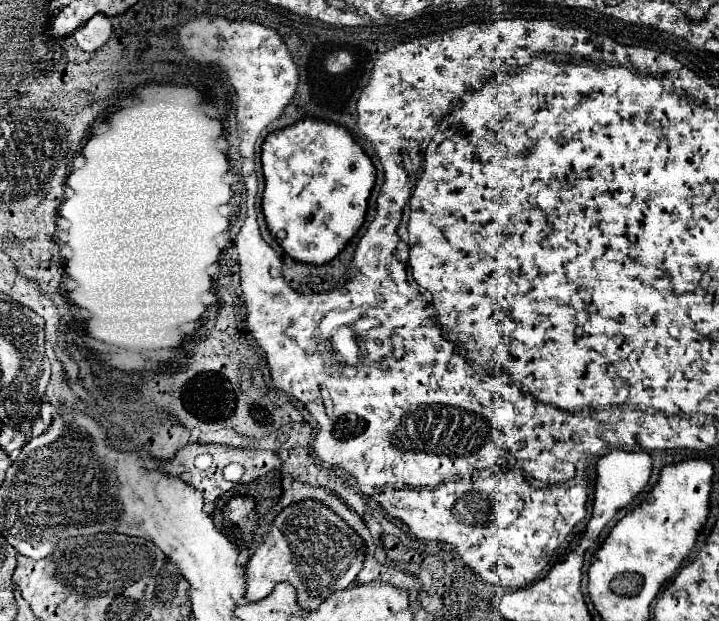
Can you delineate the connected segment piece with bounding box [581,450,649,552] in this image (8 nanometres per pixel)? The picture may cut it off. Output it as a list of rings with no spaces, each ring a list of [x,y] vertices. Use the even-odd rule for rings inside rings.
[[[611,450],[609,454],[601,456],[597,460],[597,476],[595,476],[595,500],[593,500],[593,514],[585,526],[585,538],[581,542],[581,552],[585,552],[589,546],[593,546],[599,538],[599,532],[609,524],[609,520],[617,514],[619,508],[625,508],[635,494],[641,492],[641,488],[645,486],[647,482],[647,474],[645,470],[641,472],[639,470],[639,464],[641,464],[641,470],[643,470],[643,452],[621,452],[619,450]],[[621,456],[621,460],[619,460]],[[641,460],[641,462],[639,462]]]

